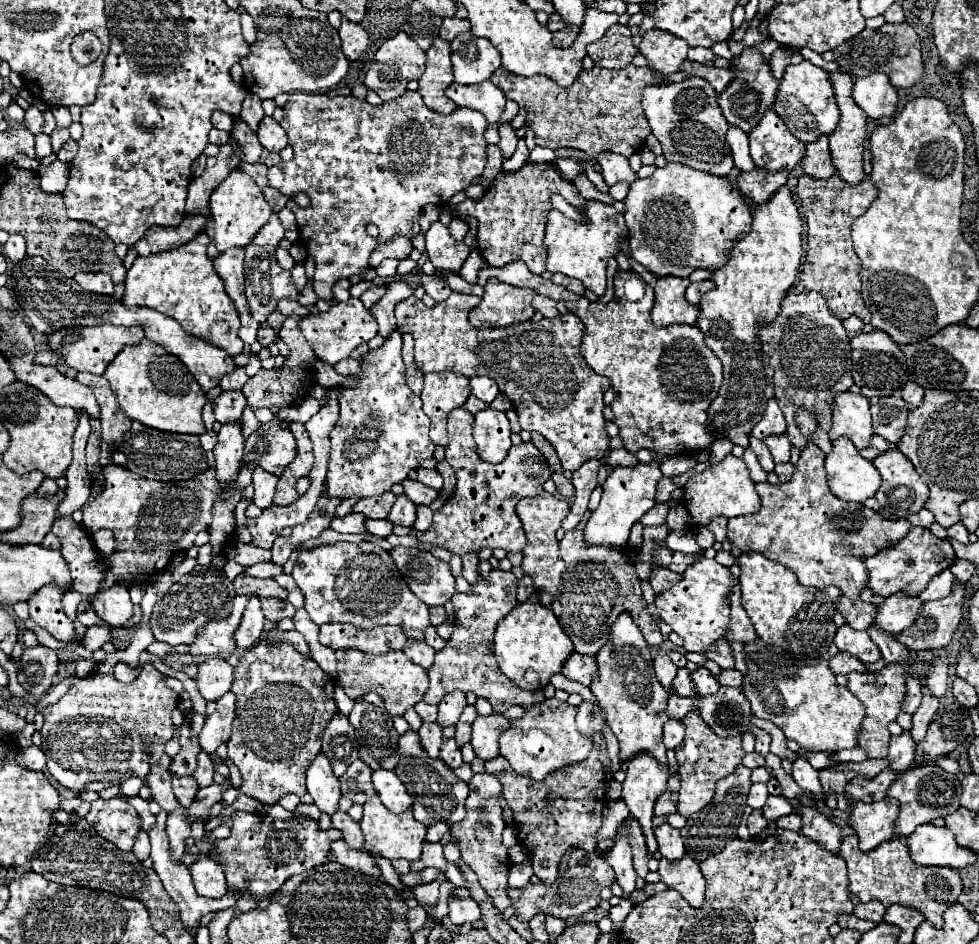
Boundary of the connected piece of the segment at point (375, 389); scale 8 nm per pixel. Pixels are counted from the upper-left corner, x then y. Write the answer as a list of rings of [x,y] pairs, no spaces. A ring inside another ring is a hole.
[[[393,330],[381,348],[369,350],[363,356],[359,384],[355,388],[339,386],[339,420],[331,432],[331,458],[327,470],[327,494],[349,496],[381,496],[391,490],[393,484],[403,482],[411,470],[417,470],[421,460],[433,458],[435,444],[429,438],[429,416],[421,410],[421,398],[405,384],[405,364],[401,358],[403,334]]]

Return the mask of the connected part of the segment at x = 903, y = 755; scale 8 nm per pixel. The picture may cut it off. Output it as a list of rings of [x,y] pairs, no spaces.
[[[903,730],[903,734],[899,736],[891,736],[889,740],[889,768],[903,772],[911,766],[913,762],[913,754],[915,754],[915,740],[911,736],[911,730]]]

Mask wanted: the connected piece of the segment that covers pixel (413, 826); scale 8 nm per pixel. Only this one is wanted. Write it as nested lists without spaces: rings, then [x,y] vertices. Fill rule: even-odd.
[[[371,796],[367,802],[365,802],[365,810],[363,810],[363,818],[361,818],[361,830],[363,830],[363,836],[365,836],[365,850],[371,854],[371,856],[381,856],[381,858],[389,858],[389,860],[395,860],[395,858],[403,858],[403,860],[417,860],[419,854],[421,854],[421,848],[423,848],[423,842],[425,842],[425,832],[427,828],[421,826],[415,818],[413,818],[413,812],[407,810],[405,814],[389,814],[389,810],[385,810],[383,802],[377,798],[377,796]]]

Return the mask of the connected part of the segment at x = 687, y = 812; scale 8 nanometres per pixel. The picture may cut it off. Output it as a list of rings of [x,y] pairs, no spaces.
[[[691,710],[685,718],[683,724],[687,728],[685,740],[675,748],[677,760],[679,760],[679,776],[681,776],[681,790],[679,790],[679,804],[677,812],[689,818],[691,814],[699,812],[703,806],[707,806],[715,794],[715,782],[721,780],[725,774],[731,774],[739,764],[741,758],[745,756],[743,746],[741,746],[741,736],[731,736],[731,738],[719,738],[713,734],[709,726],[701,720],[697,710]]]

